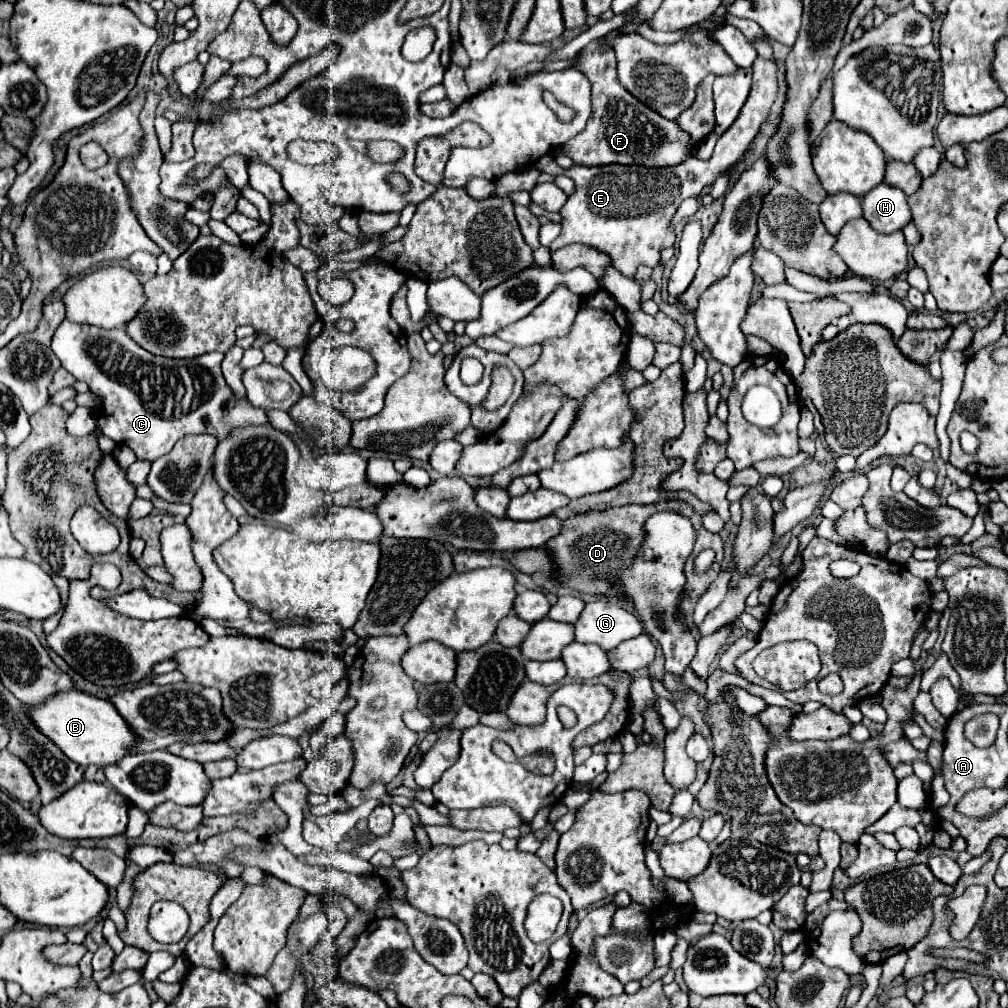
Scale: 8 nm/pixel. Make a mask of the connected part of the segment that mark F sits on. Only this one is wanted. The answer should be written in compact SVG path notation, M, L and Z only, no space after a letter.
M613 29L603 39L589 43L577 57L573 65L583 73L591 83L591 101L593 111L587 121L587 127L573 139L569 139L559 153L571 157L581 165L647 165L647 167L671 167L683 163L691 151L687 147L689 135L681 131L675 121L663 119L659 113L649 109L645 103L635 99L617 77L617 59L613 53L613 41L621 37L621 29Z

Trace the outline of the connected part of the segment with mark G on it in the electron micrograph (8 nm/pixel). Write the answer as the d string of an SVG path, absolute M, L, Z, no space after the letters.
M591 601L577 619L575 641L595 643L605 651L643 633L637 617L613 601Z

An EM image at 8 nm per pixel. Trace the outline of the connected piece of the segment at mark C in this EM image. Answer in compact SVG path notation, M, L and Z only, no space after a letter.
M61 321L51 349L75 379L85 381L103 401L97 417L101 435L131 447L137 459L155 461L171 451L177 439L193 433L211 433L219 441L233 427L265 425L263 409L231 397L221 375L223 353L205 353L193 359L165 359L129 341L125 329L101 329L85 323Z

